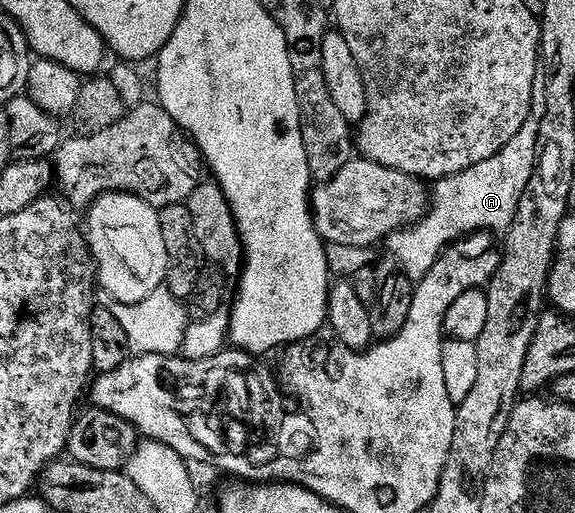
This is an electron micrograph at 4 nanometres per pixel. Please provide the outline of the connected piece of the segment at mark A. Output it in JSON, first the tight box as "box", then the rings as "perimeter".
{"box":[388,78,545,281],"perimeter":[[[538,78],[533,87],[529,120],[523,122],[523,130],[519,130],[519,134],[515,134],[515,138],[511,138],[511,142],[507,142],[507,146],[495,154],[495,158],[487,158],[487,162],[479,162],[459,174],[444,176],[436,181],[431,188],[431,203],[425,217],[389,236],[388,255],[399,262],[399,266],[413,281],[421,281],[427,270],[435,266],[442,252],[458,240],[474,232],[504,234],[509,231],[537,161],[539,122],[543,122],[545,105],[544,89],[544,79]]]}

